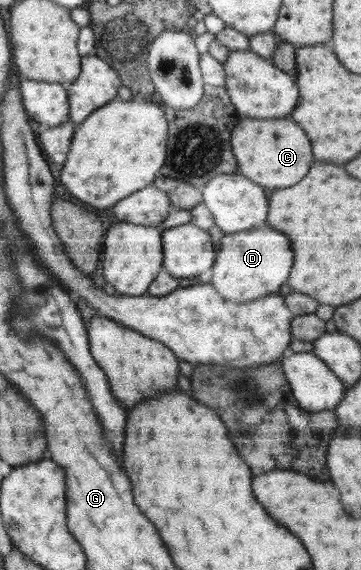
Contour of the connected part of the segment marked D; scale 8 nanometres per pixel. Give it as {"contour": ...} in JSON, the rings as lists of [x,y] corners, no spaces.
{"contour":[[[266,224],[261,227],[228,233],[221,239],[221,247],[216,252],[216,261],[211,268],[210,283],[223,300],[249,304],[278,292],[287,281],[293,265],[293,251],[289,237],[278,229]]]}

